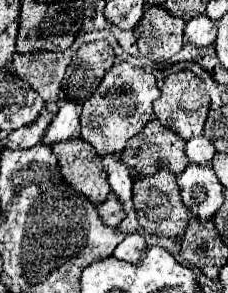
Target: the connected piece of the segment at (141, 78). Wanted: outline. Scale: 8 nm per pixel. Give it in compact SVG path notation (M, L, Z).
M127 62L115 64L103 76L95 94L83 104L79 136L83 136L85 142L91 144L99 156L117 154L127 146L127 140L139 134L143 126L153 118L151 104L155 98L159 98L159 88L151 74L133 68Z

